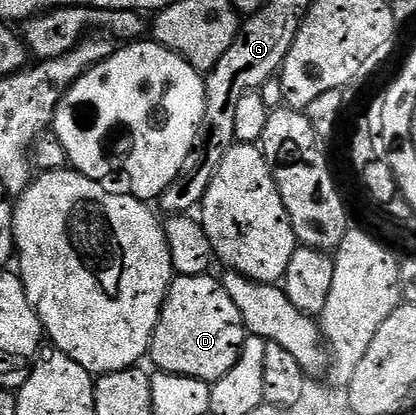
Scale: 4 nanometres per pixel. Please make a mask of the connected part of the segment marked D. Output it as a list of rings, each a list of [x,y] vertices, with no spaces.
[[[175,275],[150,339],[148,360],[157,371],[213,382],[224,378],[236,366],[247,335],[244,318],[240,318],[236,302],[228,298],[228,290],[224,290],[217,275]]]

